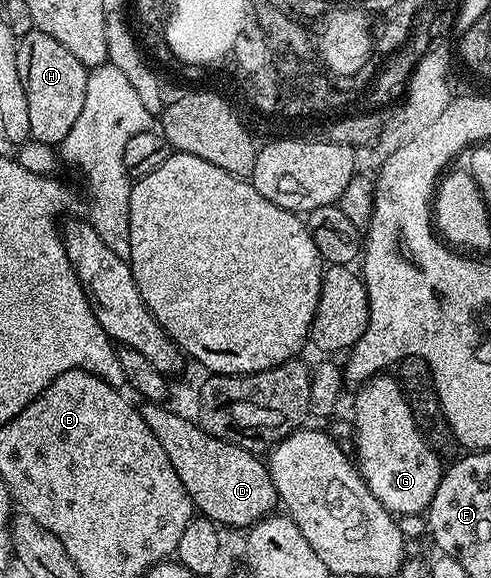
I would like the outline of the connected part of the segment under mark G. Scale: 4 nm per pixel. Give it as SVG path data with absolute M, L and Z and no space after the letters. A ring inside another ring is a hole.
M377 373L373 375L371 379L367 379L365 383L359 384L357 391L360 392L356 395L356 455L354 451L354 462L359 470L360 476L366 481L370 493L374 493L374 497L378 497L380 504L386 508L387 511L391 511L393 516L419 515L427 512L430 501L434 497L434 489L438 489L438 481L442 474L442 459L430 444L424 440L424 434L420 431L419 425L416 424L416 415L412 412L412 407L404 395L403 386L401 386L395 378L393 379L394 380L388 376L388 373Z

